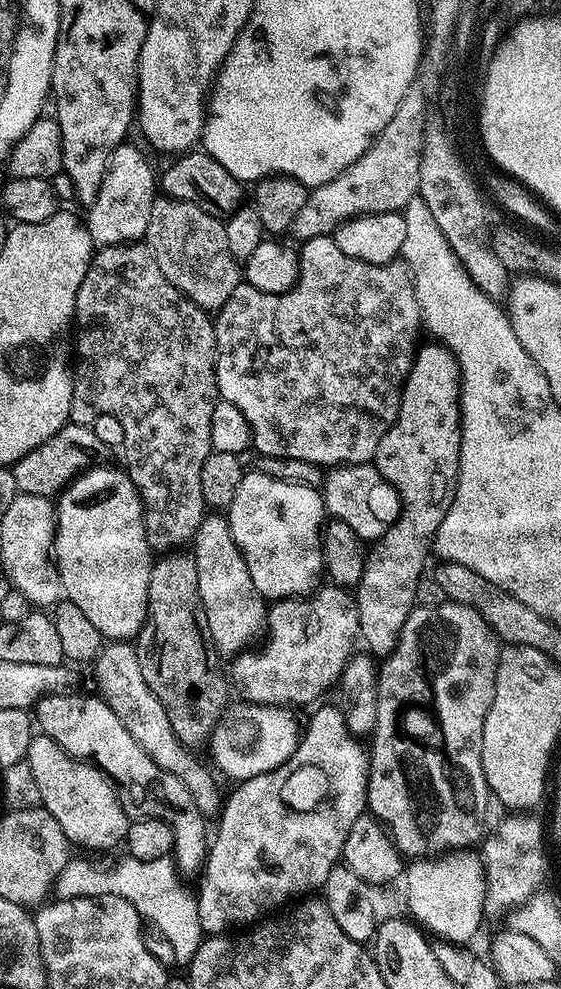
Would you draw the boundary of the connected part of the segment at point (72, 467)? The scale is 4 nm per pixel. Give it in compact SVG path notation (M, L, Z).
M69 422L62 430L58 430L58 434L46 438L42 446L30 450L30 454L18 458L18 462L11 465L17 493L55 497L68 486L73 477L95 465L99 461L96 459L100 452L102 446L98 442L98 434L94 434L87 423Z

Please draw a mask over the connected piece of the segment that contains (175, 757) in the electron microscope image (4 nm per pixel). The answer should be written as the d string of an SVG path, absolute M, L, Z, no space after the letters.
M108 642L101 648L99 656L94 661L96 667L95 691L104 699L106 706L118 714L118 722L130 730L134 742L158 762L164 770L175 776L190 790L190 798L194 798L194 806L204 813L205 817L212 818L221 811L222 792L216 785L216 780L196 761L196 754L174 734L174 726L170 726L170 718L166 718L166 710L162 702L146 686L146 678L142 674L142 666L138 666L138 654L135 647L128 642Z

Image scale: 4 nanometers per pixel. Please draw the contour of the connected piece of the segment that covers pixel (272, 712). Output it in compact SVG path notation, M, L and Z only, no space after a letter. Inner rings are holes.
M248 706L245 709L244 716L236 716L217 727L210 741L217 766L232 782L243 782L287 764L294 754L298 739L298 724L296 728L296 720L288 713L291 711L287 707Z

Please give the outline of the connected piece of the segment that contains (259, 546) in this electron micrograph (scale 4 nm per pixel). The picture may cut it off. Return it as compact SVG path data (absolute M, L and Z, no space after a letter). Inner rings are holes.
M248 470L245 471L242 482L238 482L238 494L234 494L234 502L226 509L226 515L234 534L234 542L246 562L246 570L250 570L250 578L265 601L275 602L294 596L306 596L321 587L325 571L324 551L320 548L320 542L326 523L326 509L323 495L317 489L270 477L261 470Z

